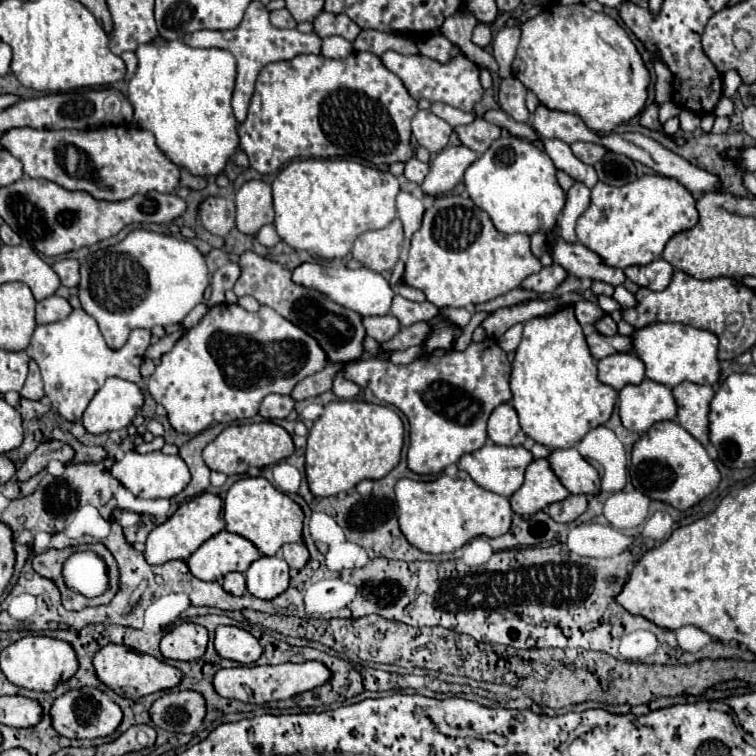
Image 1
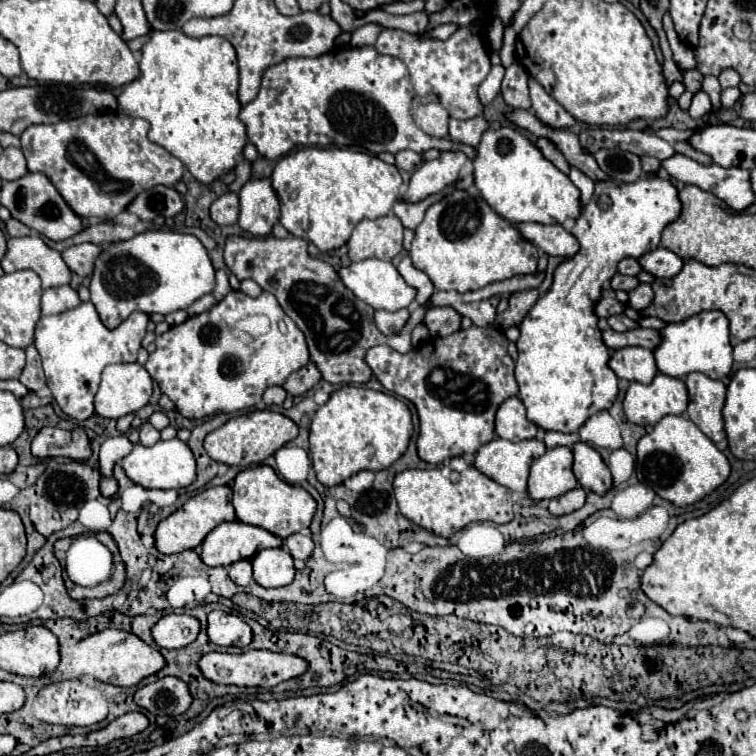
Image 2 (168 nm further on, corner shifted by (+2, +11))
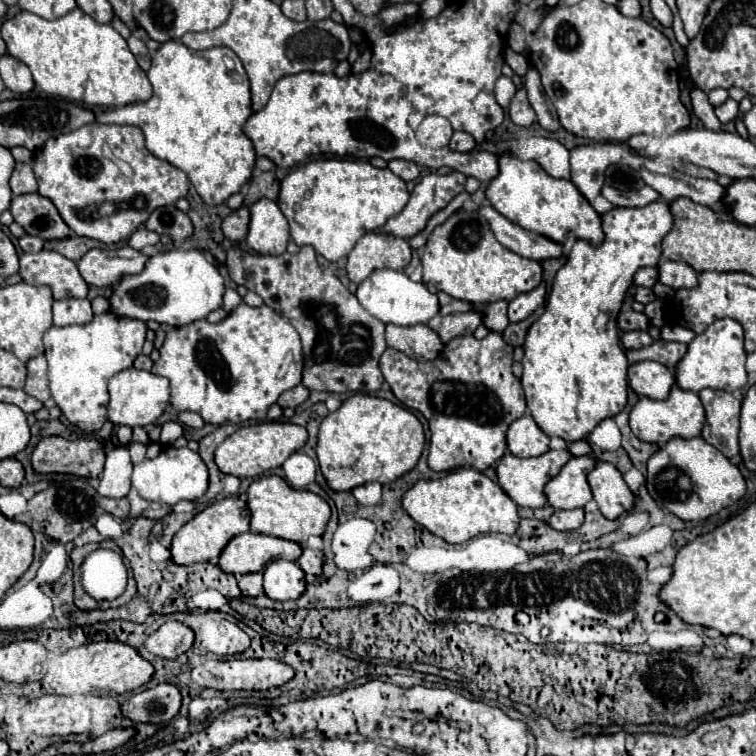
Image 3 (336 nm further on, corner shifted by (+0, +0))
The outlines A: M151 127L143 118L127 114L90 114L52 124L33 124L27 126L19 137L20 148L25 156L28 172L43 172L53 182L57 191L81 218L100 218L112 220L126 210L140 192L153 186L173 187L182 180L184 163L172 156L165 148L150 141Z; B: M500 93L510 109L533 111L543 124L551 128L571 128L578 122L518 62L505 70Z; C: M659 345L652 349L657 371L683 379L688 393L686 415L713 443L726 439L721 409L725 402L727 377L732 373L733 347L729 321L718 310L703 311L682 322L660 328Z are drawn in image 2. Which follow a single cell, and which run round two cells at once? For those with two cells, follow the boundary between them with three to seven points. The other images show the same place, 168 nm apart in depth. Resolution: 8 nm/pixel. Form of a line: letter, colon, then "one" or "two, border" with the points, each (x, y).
A: one
B: two, border (530, 77), (527, 80), (531, 102), (530, 109)
C: two, border (681, 378), (687, 373), (698, 371), (710, 377), (724, 380)

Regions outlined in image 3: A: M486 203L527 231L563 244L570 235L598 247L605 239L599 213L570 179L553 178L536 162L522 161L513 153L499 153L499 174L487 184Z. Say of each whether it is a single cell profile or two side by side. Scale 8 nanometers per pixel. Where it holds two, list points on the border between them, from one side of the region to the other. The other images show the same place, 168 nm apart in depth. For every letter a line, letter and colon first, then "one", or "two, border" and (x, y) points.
A: one

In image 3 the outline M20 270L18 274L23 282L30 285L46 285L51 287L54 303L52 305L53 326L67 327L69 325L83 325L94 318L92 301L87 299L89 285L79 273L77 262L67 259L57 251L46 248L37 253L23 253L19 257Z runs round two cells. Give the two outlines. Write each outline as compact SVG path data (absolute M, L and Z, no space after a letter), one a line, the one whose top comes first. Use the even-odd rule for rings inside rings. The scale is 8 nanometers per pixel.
M46 248L37 253L23 253L19 257L18 274L30 285L51 287L54 300L86 299L89 285L79 273L77 262L57 251Z
M81 298L54 300L52 305L53 326L83 325L94 318L92 301Z

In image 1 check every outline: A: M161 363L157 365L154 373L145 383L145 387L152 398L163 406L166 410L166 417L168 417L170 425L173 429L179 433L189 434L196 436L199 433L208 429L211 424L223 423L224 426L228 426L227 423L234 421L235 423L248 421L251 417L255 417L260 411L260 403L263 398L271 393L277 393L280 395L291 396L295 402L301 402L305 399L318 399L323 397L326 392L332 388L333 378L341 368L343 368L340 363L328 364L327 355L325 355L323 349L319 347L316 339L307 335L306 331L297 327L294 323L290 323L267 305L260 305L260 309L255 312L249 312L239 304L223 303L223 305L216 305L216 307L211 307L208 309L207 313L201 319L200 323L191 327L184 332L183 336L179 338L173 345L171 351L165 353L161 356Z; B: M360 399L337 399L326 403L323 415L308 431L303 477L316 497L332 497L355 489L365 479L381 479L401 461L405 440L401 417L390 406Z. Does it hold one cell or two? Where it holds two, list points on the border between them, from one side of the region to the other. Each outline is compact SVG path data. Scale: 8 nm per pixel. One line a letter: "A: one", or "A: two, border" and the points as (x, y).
A: two, border (327, 364), (320, 370), (303, 378), (292, 389), (289, 393), (290, 395)
B: one

